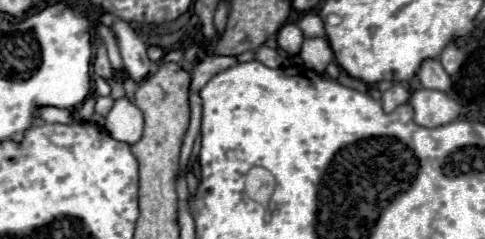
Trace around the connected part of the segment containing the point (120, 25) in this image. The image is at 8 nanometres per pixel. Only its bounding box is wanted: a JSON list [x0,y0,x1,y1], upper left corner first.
[112,18,152,84]

